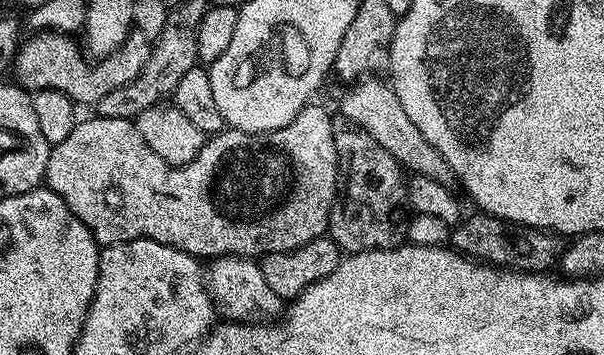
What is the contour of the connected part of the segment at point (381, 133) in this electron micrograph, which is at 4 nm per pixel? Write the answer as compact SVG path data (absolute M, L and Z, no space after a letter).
M367 76L355 81L347 89L351 90L342 98L341 117L355 122L361 130L368 132L368 136L372 136L372 140L376 140L376 144L380 144L380 148L384 148L384 152L394 157L411 175L450 186L455 177L444 156L440 156L440 152L436 152L436 148L424 140L420 128L416 128L416 124L412 124L411 118L405 114L400 96L396 96L393 85L386 80L381 82L382 80L378 76Z

